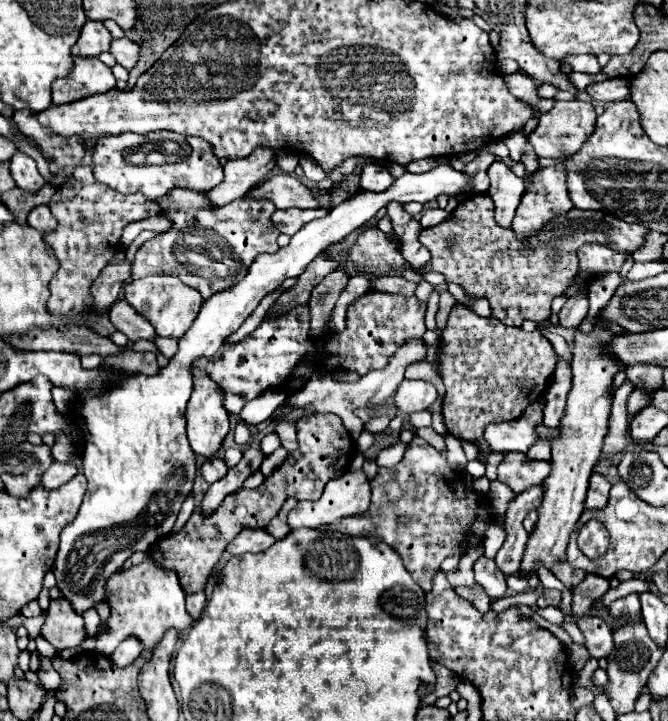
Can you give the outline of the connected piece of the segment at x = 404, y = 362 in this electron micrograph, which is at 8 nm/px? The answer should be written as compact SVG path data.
M409 340L407 344L403 344L397 354L389 360L389 364L383 370L371 370L369 374L361 376L357 382L335 382L331 378L329 372L315 372L301 390L297 390L295 394L291 394L283 406L291 408L295 412L315 412L315 414L337 414L343 418L345 428L349 430L349 434L353 438L359 438L359 434L363 432L363 420L355 414L355 410L365 410L371 412L375 408L379 408L387 398L391 398L391 394L395 394L395 388L403 382L403 372L409 364L417 362L417 360L425 360L425 344L423 340Z

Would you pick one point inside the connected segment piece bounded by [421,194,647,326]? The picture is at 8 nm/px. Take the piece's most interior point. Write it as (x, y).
(520, 277)

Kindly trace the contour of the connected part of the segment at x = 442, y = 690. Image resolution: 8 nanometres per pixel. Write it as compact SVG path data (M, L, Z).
M433 662L431 666L435 670L435 674L437 674L437 682L435 682L433 692L427 692L427 694L421 696L423 704L433 704L437 698L451 694L457 688L457 678L449 668L443 668L443 664L439 664L439 662Z

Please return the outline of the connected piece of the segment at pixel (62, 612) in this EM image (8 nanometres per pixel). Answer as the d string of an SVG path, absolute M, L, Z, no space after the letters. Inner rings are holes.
M63 596L51 600L41 634L59 650L79 648L87 638L83 618L71 608L71 602Z

